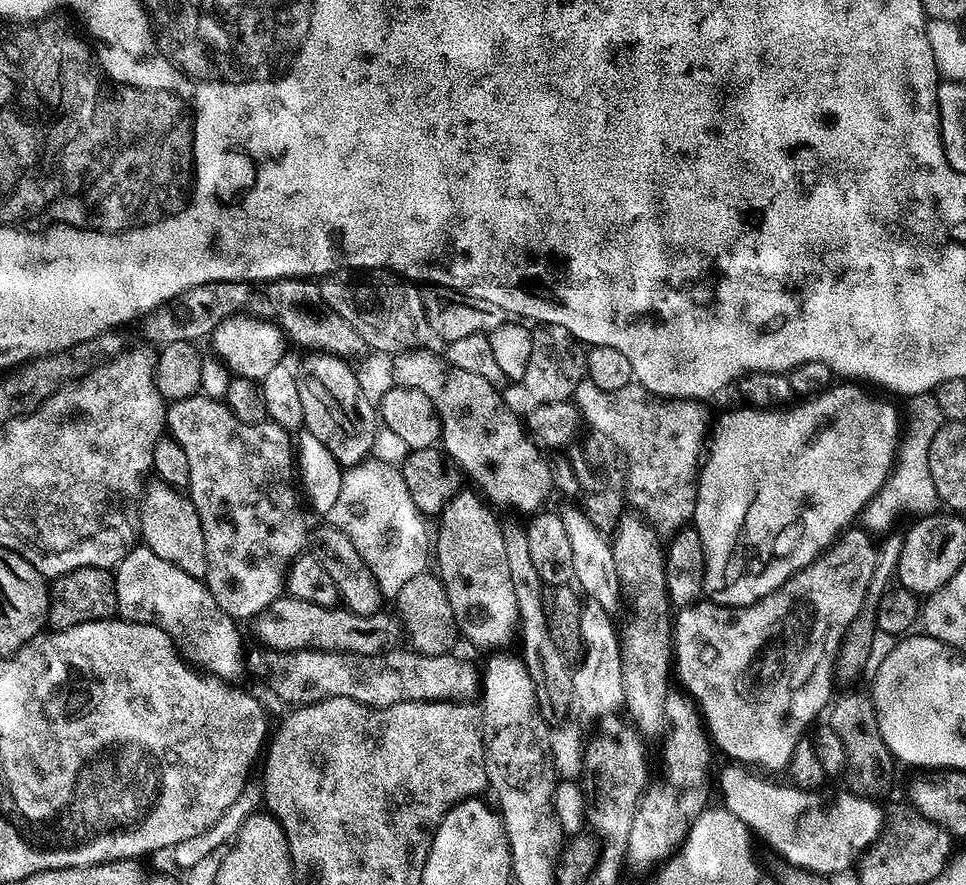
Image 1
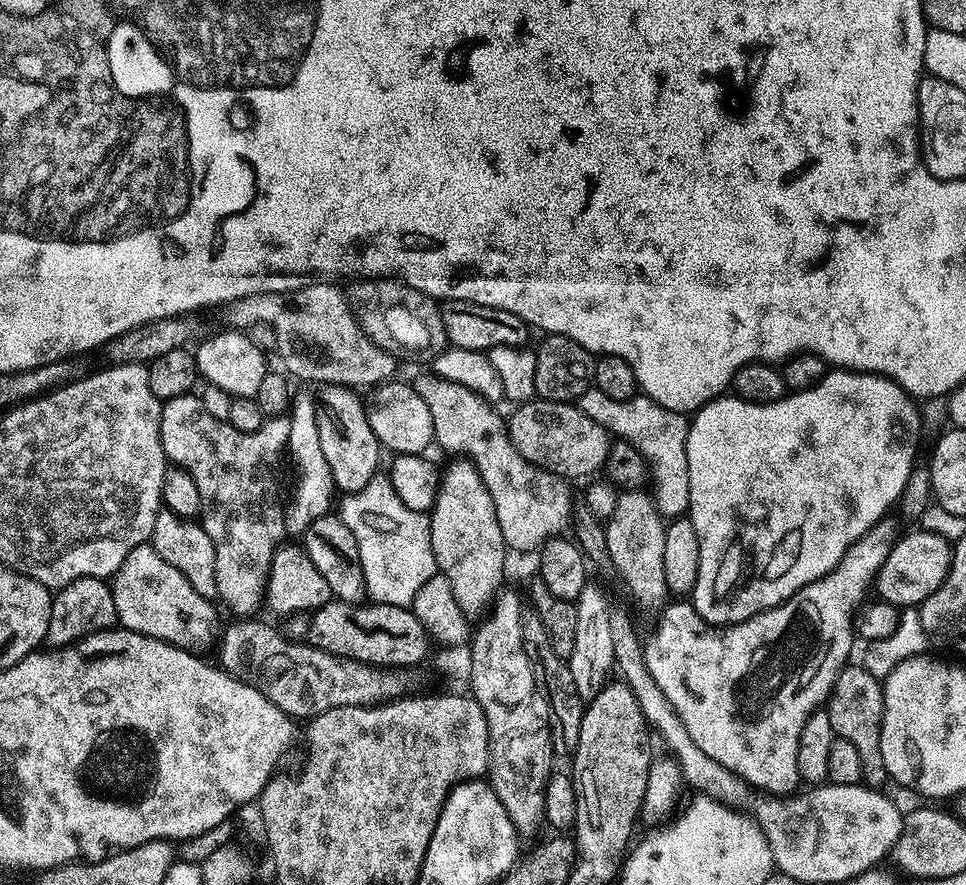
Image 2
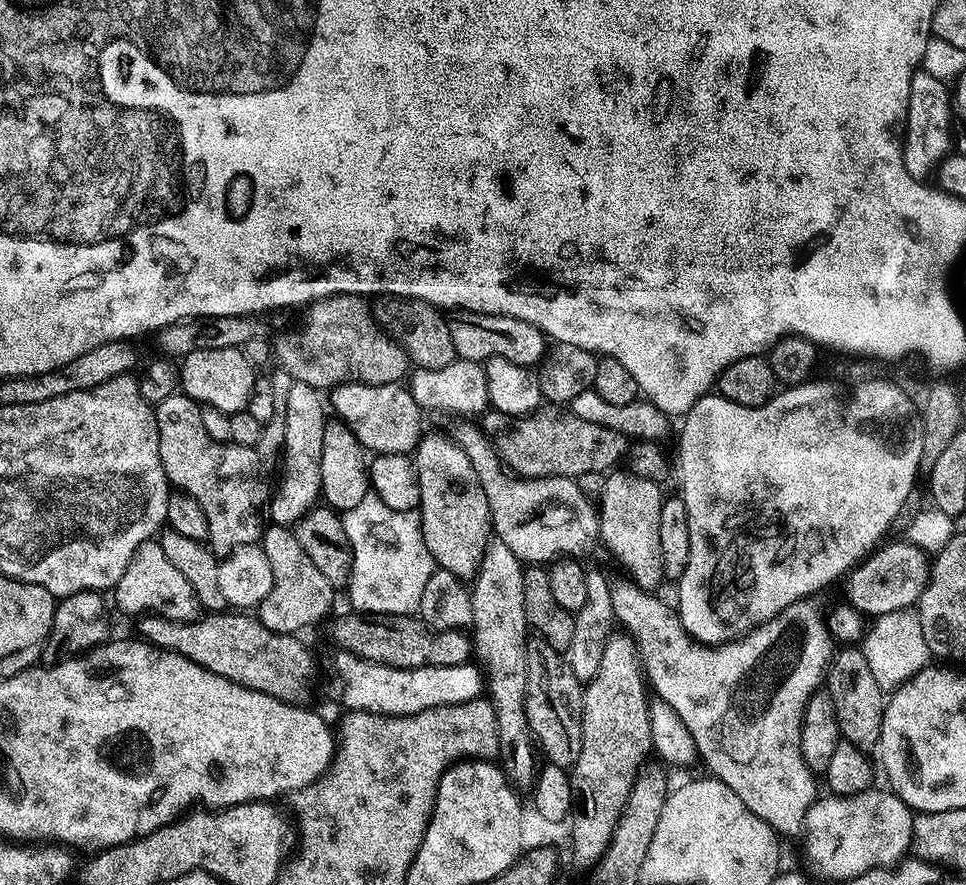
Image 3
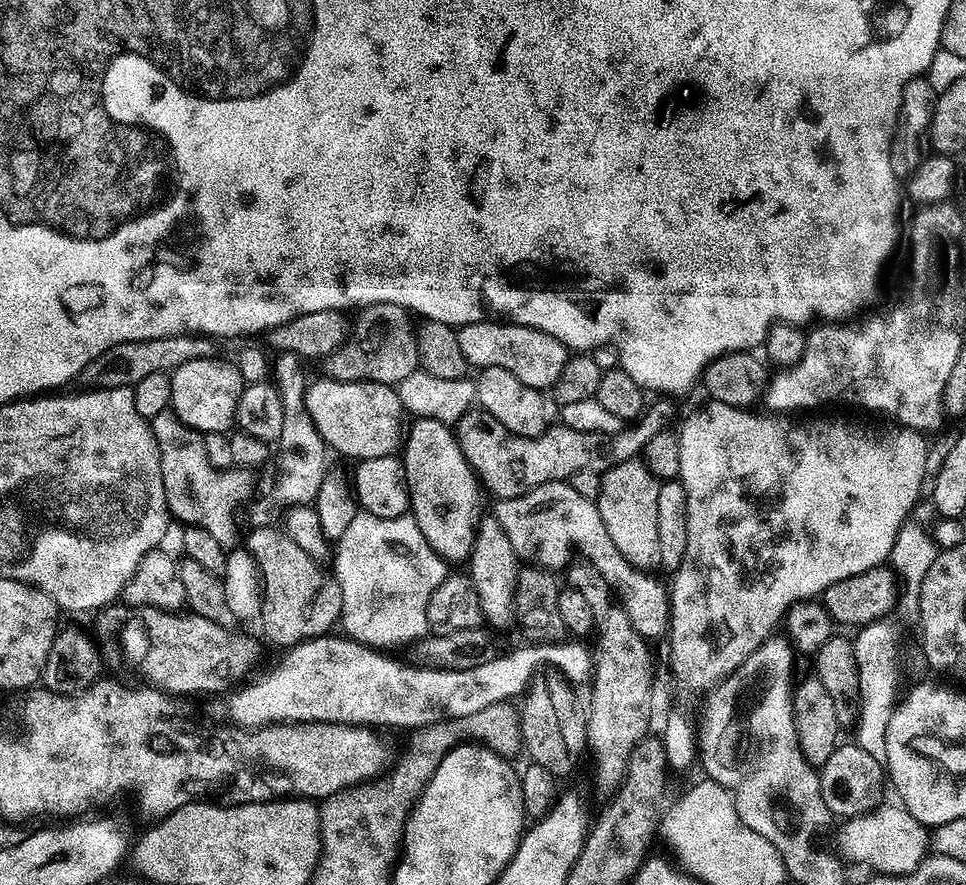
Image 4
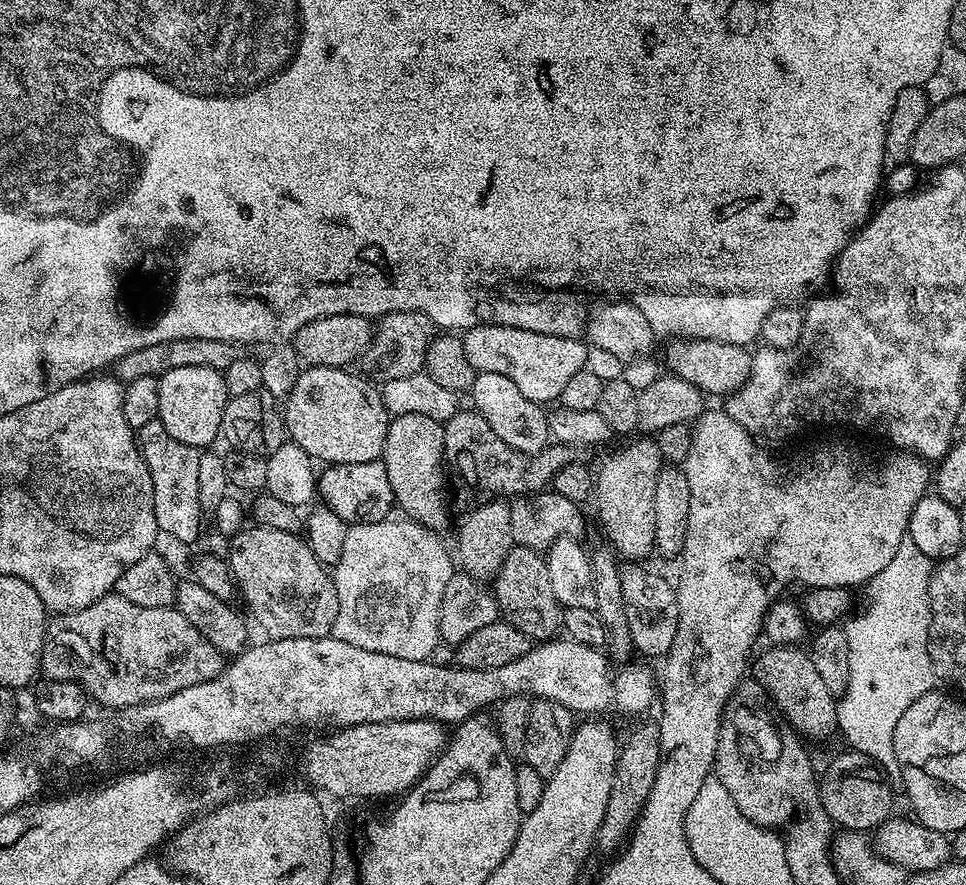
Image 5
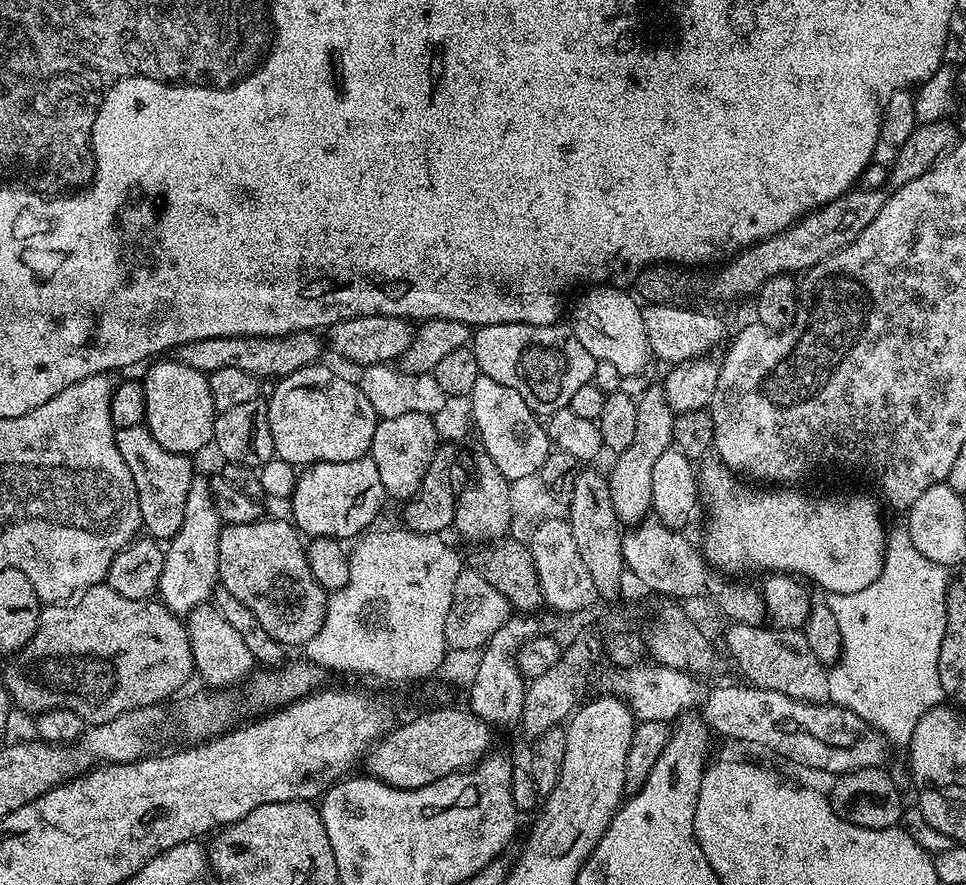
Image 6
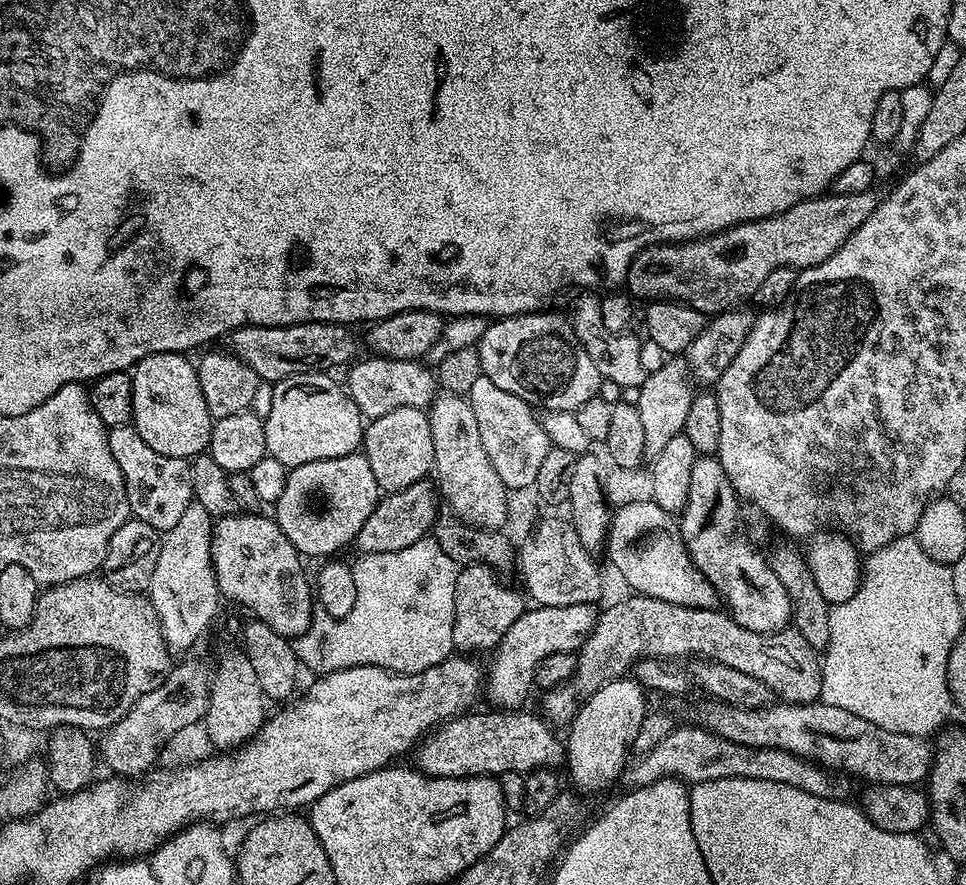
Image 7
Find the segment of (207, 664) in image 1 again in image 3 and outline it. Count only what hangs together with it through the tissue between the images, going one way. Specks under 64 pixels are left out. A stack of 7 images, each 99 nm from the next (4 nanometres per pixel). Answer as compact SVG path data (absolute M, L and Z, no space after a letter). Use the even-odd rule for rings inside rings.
M153 538L142 542L138 550L130 558L122 578L118 578L114 589L116 604L128 616L143 617L155 614L166 620L174 620L177 624L190 624L201 615L202 609L190 582L166 558L166 550L162 550L159 539Z

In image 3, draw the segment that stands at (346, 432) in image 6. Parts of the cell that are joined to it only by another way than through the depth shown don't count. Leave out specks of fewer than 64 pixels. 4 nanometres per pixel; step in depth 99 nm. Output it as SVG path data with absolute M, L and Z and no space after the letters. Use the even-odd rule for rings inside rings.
M337 383L335 387L331 389L330 395L332 395L332 406L330 402L330 408L332 408L337 417L343 420L345 424L348 425L348 428L351 429L352 433L358 438L360 445L364 447L369 453L379 454L385 456L386 454L394 454L395 456L402 456L408 453L411 453L415 449L416 445L420 443L422 439L422 433L425 431L424 420L422 417L422 409L418 406L418 402L414 402L411 391L403 383L399 384L383 384L382 386L370 386L369 384L341 384Z

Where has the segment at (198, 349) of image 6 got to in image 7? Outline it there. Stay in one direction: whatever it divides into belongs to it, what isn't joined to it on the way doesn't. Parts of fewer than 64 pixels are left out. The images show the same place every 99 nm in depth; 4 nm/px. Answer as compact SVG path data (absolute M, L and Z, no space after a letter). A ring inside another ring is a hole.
M248 324L244 328L235 328L228 333L226 343L229 344L231 355L237 356L254 374L258 374L261 381L275 382L293 376L299 372L319 372L333 370L339 364L347 365L357 359L356 340L351 336L349 329L343 324L291 324L290 326L258 326Z

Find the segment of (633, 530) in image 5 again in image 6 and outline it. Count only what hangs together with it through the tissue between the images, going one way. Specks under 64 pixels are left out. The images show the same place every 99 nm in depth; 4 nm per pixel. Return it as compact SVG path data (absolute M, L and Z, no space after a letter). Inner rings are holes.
M645 387L643 394L636 400L636 406L637 425L634 440L624 452L615 457L616 465L613 466L612 472L607 473L610 498L614 498L616 517L624 526L635 526L640 521L649 519L652 510L650 474L654 470L654 462L658 462L658 457L667 448L672 447L672 435L676 421L672 408L666 402L663 387Z

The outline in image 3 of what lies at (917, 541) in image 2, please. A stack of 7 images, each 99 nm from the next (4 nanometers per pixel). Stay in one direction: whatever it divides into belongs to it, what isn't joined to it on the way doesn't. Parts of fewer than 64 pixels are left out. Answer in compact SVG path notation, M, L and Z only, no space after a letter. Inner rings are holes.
M900 538L897 544L888 543L881 543L846 576L847 603L868 618L890 614L891 611L911 609L919 601L924 587L928 585L930 560L926 553L904 538Z

